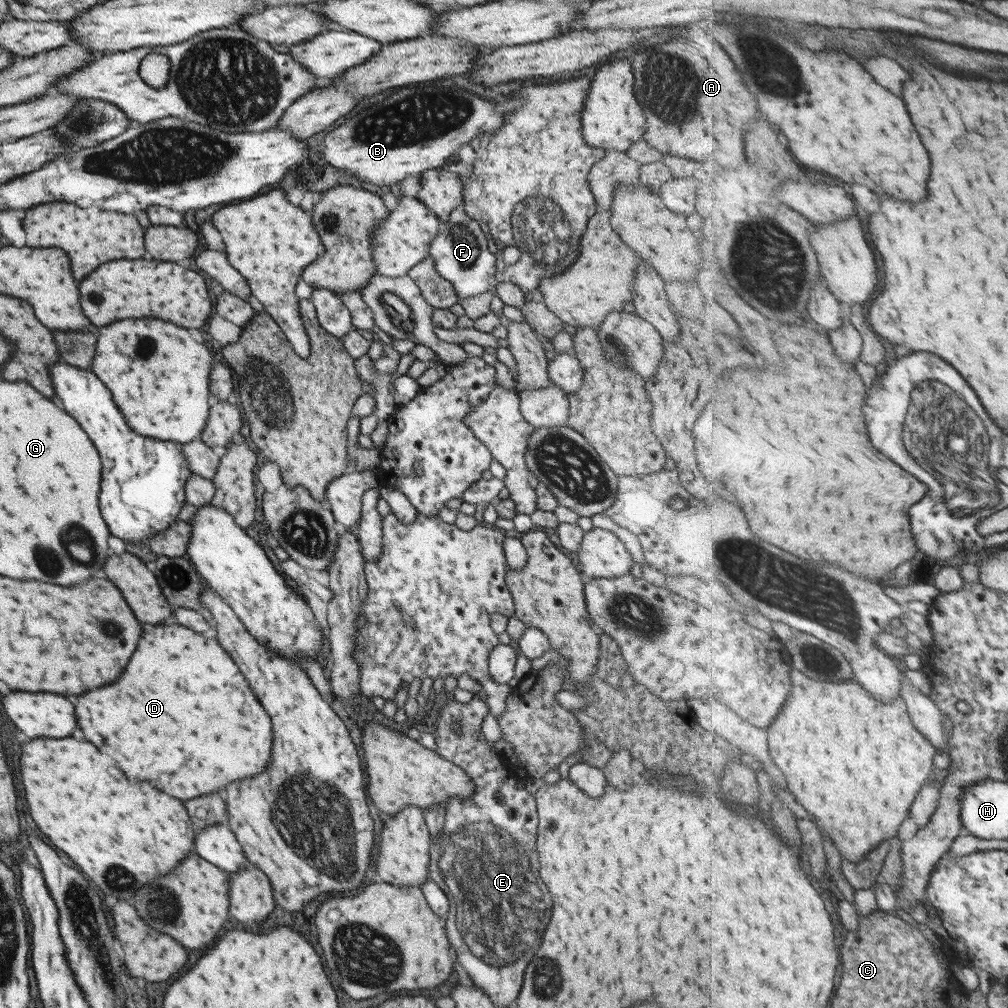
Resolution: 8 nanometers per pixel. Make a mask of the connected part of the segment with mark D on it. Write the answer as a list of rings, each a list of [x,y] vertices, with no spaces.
[[[172,624],[166,626],[148,625],[144,626],[142,636],[140,636],[140,644],[136,646],[124,674],[120,680],[106,684],[102,688],[90,690],[86,694],[82,694],[76,702],[74,702],[74,710],[76,710],[76,720],[80,730],[84,732],[84,738],[88,742],[92,742],[102,754],[108,754],[116,760],[118,768],[128,776],[128,778],[146,778],[150,780],[154,786],[164,788],[162,792],[168,792],[170,796],[176,796],[180,800],[192,800],[196,796],[202,794],[210,794],[210,792],[218,792],[224,786],[228,786],[232,780],[238,778],[248,778],[254,776],[258,772],[262,772],[270,760],[272,754],[272,725],[269,716],[266,714],[264,707],[256,700],[252,688],[248,686],[248,681],[232,660],[232,657],[220,646],[217,639],[206,639],[200,632],[194,632],[188,628]]]

